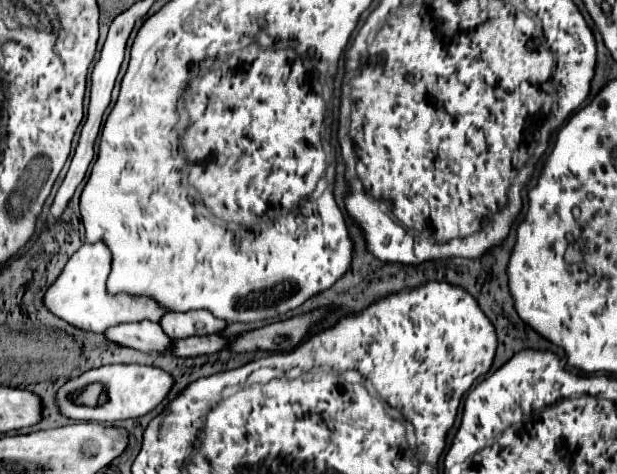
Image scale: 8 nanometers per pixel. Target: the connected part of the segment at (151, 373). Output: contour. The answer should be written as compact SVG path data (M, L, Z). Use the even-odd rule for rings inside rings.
M104 365L104 367L96 367L90 371L84 371L80 377L74 377L70 381L66 381L54 395L56 405L60 409L60 413L66 419L72 421L84 421L84 423L118 423L124 419L134 419L134 417L142 417L148 411L152 411L170 391L172 387L172 377L158 369L158 367L146 367L146 365ZM88 383L102 383L106 387L106 397L108 401L96 407L86 407L82 403L78 403L78 397L82 393L82 389Z

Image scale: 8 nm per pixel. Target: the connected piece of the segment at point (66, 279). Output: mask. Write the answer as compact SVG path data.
M84 243L66 263L60 277L54 281L54 285L44 293L44 305L50 313L66 321L68 325L74 325L76 329L104 333L108 327L128 321L160 321L160 317L166 313L166 309L158 307L152 299L144 297L128 297L118 295L112 297L106 293L106 279L110 273L110 251L104 243L88 245Z

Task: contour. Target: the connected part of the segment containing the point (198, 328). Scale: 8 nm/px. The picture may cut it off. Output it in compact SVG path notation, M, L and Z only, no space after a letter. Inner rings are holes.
M168 311L162 317L160 325L170 339L186 339L192 335L214 335L226 327L224 321L212 317L212 313L208 311L186 311L186 313Z

